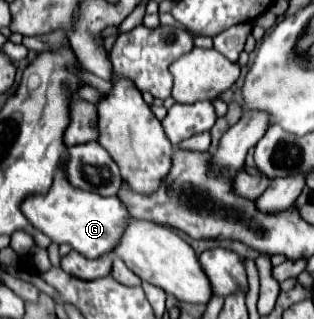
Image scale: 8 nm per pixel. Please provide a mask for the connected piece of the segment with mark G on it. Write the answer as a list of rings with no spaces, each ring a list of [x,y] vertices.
[[[65,161],[57,167],[57,177],[53,179],[53,185],[49,193],[41,197],[25,197],[25,203],[21,203],[21,211],[25,213],[27,221],[45,233],[55,243],[67,243],[81,255],[95,259],[103,253],[111,253],[113,247],[119,243],[119,237],[125,227],[125,219],[129,217],[125,205],[117,197],[101,197],[97,193],[81,191],[69,183],[65,175]]]

